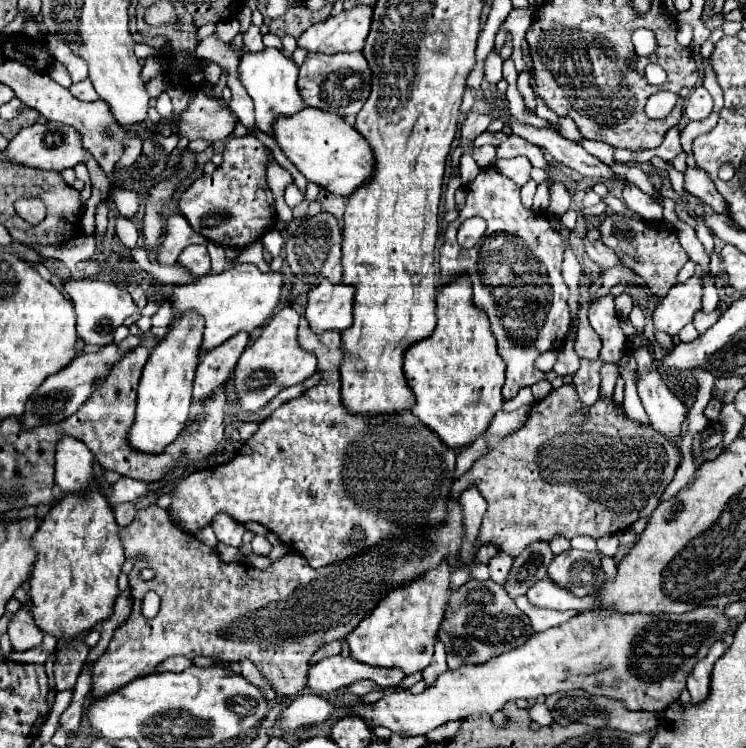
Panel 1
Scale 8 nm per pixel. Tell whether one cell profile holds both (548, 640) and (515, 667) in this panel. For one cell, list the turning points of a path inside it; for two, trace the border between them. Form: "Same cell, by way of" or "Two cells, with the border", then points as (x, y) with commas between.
Same cell, by way of (531, 649)

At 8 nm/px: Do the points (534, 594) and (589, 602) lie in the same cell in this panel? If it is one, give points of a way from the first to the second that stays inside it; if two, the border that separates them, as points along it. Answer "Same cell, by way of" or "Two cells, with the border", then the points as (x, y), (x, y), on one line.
Same cell, by way of (536, 600)

